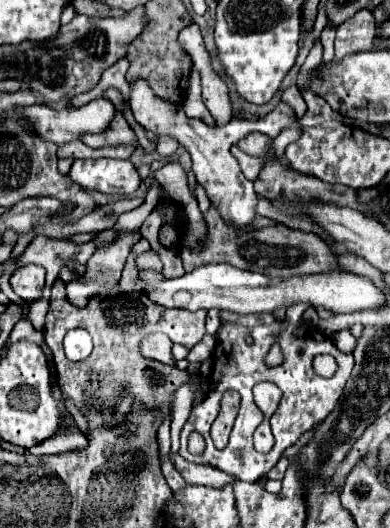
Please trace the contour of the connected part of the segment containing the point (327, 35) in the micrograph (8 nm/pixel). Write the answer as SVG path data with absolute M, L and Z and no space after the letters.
M328 24L322 30L322 44L324 44L324 62L330 62L334 56L334 38L336 38L336 26Z

